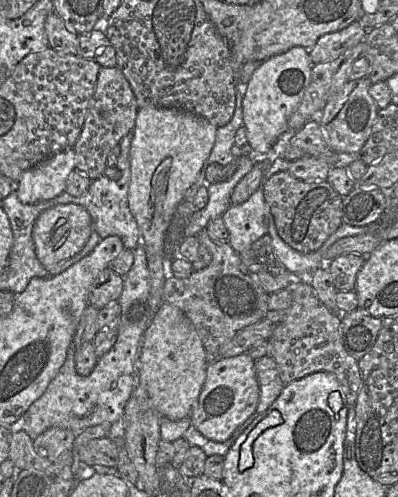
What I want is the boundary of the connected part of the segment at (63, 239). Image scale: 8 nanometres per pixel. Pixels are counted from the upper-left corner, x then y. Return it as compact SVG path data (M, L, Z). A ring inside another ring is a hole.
M59 204L46 209L38 216L33 226L36 256L44 267L54 266L78 254L88 242L93 230L90 214L79 204Z

